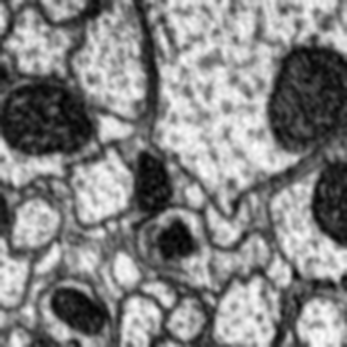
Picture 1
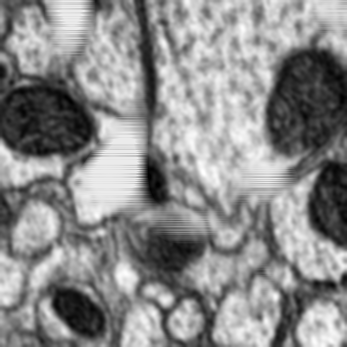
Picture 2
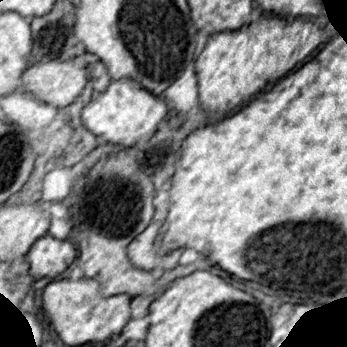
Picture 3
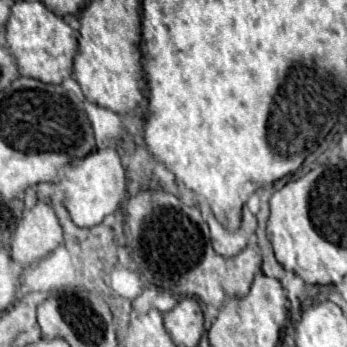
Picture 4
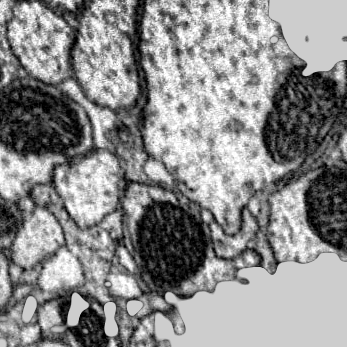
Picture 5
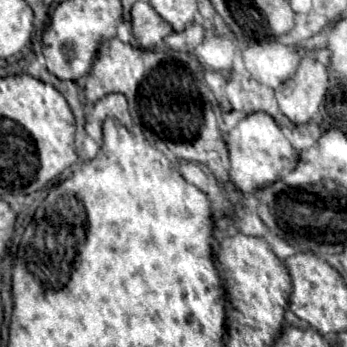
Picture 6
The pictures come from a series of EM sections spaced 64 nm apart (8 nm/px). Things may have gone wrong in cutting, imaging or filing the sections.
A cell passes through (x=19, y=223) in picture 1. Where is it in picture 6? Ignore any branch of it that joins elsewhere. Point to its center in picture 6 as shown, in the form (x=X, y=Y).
(x=299, y=98)

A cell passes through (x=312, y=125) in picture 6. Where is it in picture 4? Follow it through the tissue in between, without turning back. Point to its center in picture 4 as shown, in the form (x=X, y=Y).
(x=50, y=192)

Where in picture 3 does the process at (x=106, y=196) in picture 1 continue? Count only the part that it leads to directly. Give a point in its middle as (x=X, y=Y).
(x=125, y=114)

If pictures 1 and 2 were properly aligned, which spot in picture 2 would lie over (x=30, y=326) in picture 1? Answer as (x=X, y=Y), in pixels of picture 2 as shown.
(x=30, y=326)

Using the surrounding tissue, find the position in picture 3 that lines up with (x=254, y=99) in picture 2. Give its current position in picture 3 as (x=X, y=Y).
(x=278, y=207)

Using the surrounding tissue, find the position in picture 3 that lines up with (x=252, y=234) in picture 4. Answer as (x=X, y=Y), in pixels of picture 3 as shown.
(x=159, y=272)

